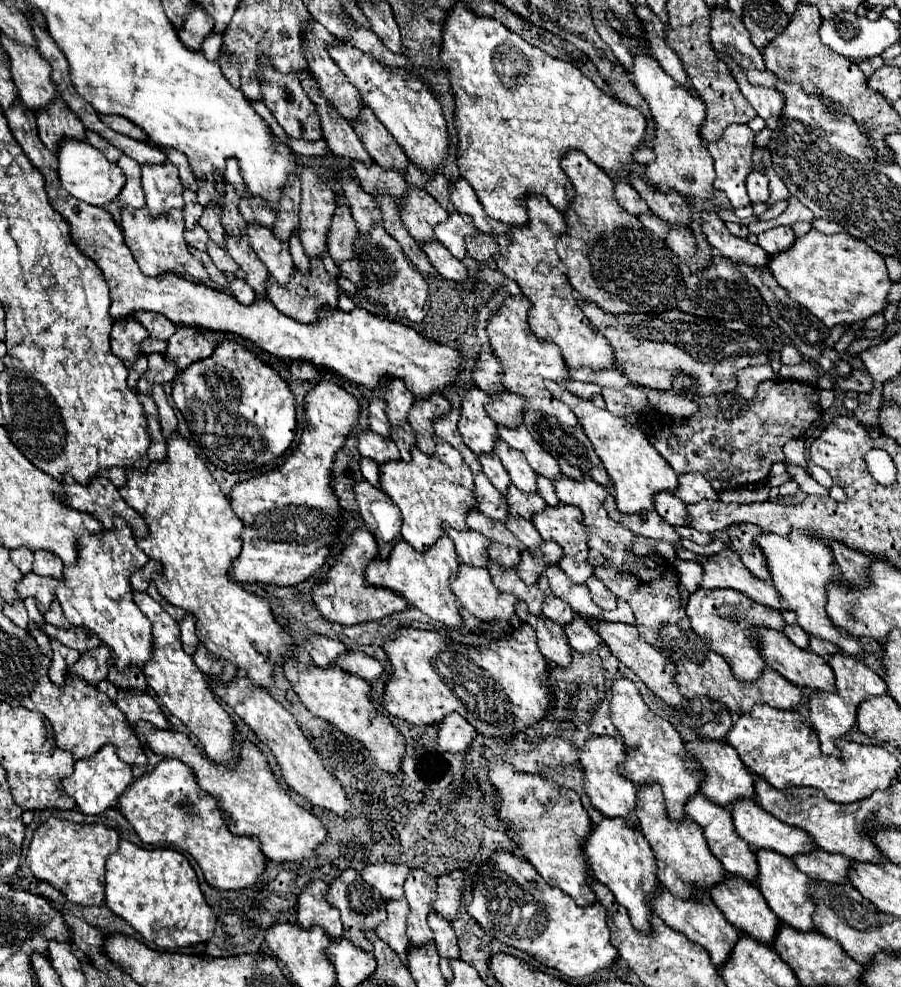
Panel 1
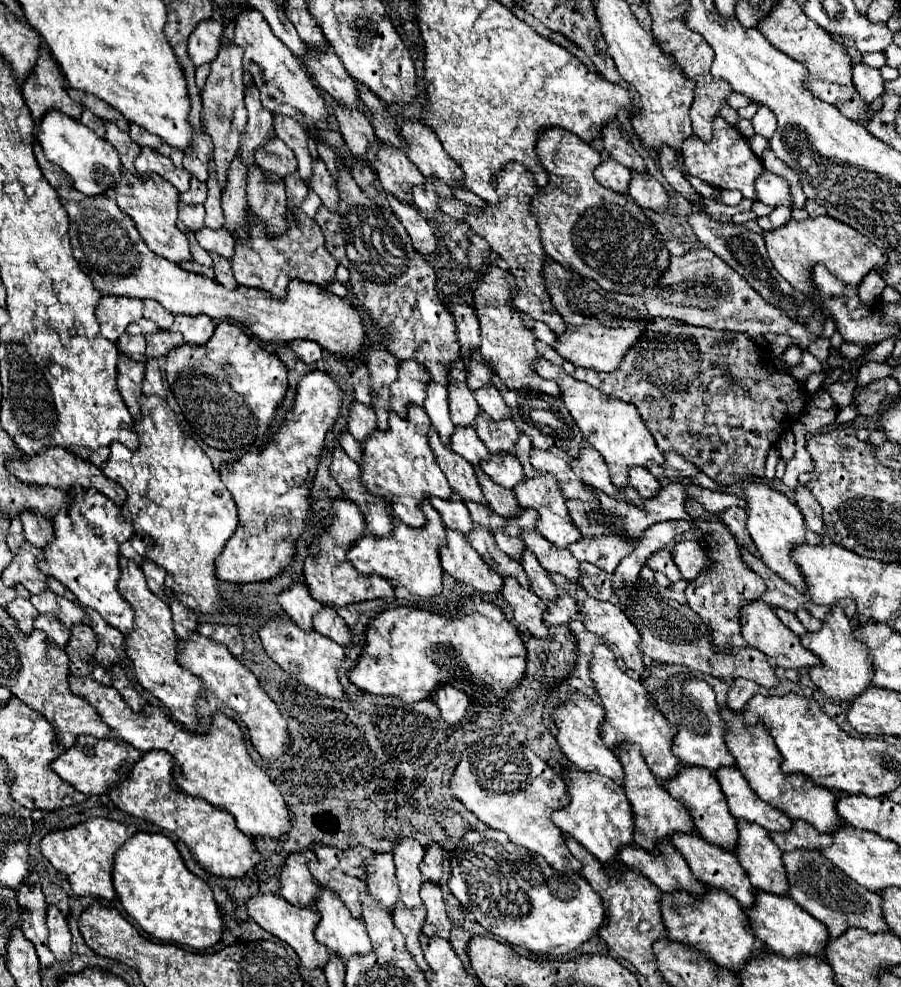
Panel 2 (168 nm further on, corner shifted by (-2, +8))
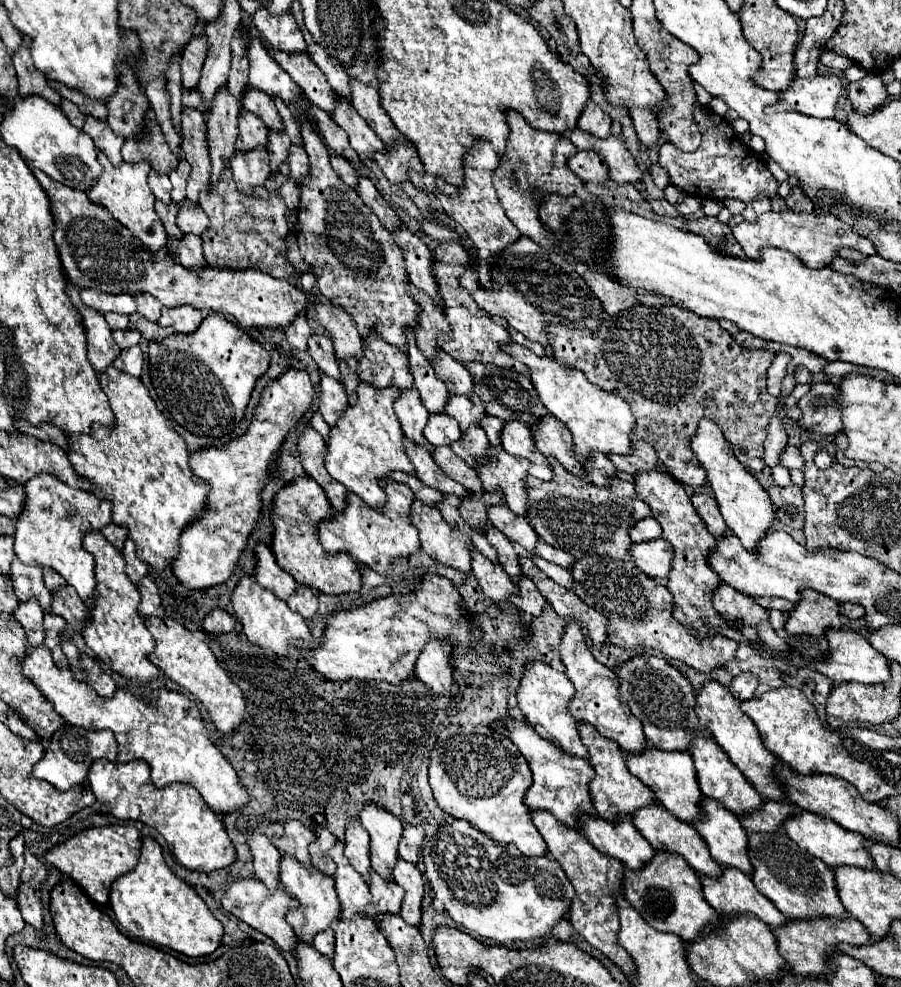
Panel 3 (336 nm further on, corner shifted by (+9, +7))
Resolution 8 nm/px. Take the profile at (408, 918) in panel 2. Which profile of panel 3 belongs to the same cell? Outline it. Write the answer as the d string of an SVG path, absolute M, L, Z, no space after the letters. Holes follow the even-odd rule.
M372 872L370 880L372 892L372 906L368 906L368 916L378 922L380 914L400 914L404 902L404 890L398 884L390 884L382 880L376 872Z

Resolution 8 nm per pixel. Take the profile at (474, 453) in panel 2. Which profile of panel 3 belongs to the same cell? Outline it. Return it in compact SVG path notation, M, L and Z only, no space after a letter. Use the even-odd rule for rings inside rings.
M430 414L430 420L424 428L424 436L432 446L450 446L462 438L458 422L446 414Z

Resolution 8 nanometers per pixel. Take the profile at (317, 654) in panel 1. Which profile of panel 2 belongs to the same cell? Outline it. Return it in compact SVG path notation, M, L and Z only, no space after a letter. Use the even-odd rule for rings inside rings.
M295 581L289 589L281 591L277 595L277 601L279 605L283 607L283 611L301 627L301 629L313 629L313 621L311 617L317 613L319 607L323 607L319 601L315 601L307 587L299 581Z

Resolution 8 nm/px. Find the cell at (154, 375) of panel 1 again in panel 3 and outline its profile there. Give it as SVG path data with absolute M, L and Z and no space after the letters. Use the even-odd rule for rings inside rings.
M138 316L138 318L134 320L134 326L140 330L142 338L146 338L146 340L150 340L150 342L158 342L158 340L162 340L162 336L170 336L170 334L174 332L174 330L162 328L162 326L158 326L156 322L150 322L150 320L142 318L142 316Z

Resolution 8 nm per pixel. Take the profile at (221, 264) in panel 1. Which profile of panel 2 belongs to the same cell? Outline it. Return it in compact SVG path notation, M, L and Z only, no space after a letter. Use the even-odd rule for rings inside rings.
M203 227L203 229L195 231L195 239L209 253L217 253L217 255L223 255L227 259L233 253L233 235L225 227L221 227L221 229Z

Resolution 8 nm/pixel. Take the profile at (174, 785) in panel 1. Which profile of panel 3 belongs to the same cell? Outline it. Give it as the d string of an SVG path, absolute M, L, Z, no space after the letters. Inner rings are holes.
M96 760L90 768L88 784L90 784L96 800L102 802L106 808L110 808L112 816L122 818L122 820L140 820L140 822L156 828L166 838L174 856L178 858L178 862L184 868L198 870L198 872L214 872L214 870L230 866L236 860L236 850L234 850L232 840L226 834L222 818L210 810L210 806L204 802L204 798L200 798L198 790L194 790L192 786L186 786L186 784L172 784L172 786L166 786L164 790L156 788L150 780L150 766L144 760L132 760L132 762L124 762L124 764Z

